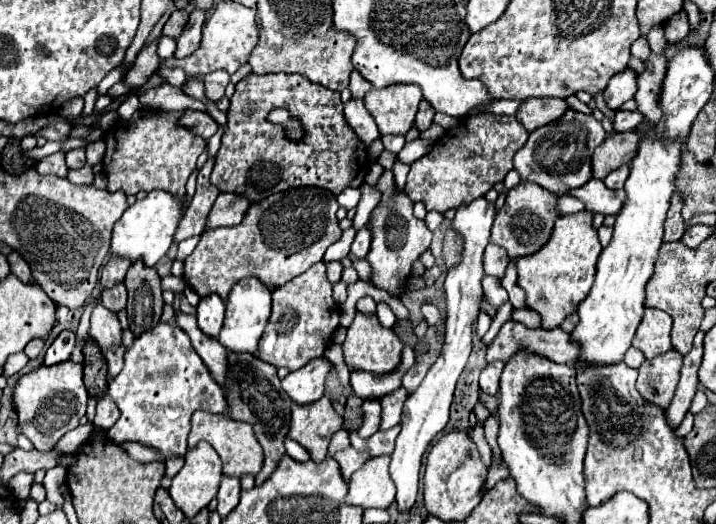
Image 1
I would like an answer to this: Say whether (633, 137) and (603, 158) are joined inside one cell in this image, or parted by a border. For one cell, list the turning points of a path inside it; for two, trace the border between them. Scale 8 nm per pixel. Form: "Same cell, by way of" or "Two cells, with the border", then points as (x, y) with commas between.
Same cell, by way of (617, 150)

